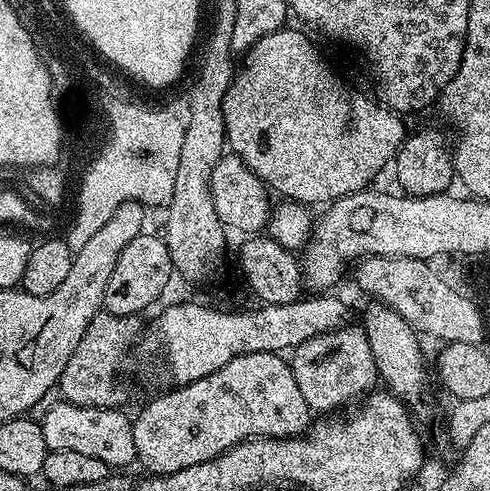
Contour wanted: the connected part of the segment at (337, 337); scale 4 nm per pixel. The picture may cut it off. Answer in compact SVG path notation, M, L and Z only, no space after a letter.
M351 326L335 327L331 331L309 337L290 352L293 381L297 381L297 389L301 389L301 397L305 397L312 412L338 412L362 400L376 386L374 383L377 383L377 372L369 341L362 326Z

